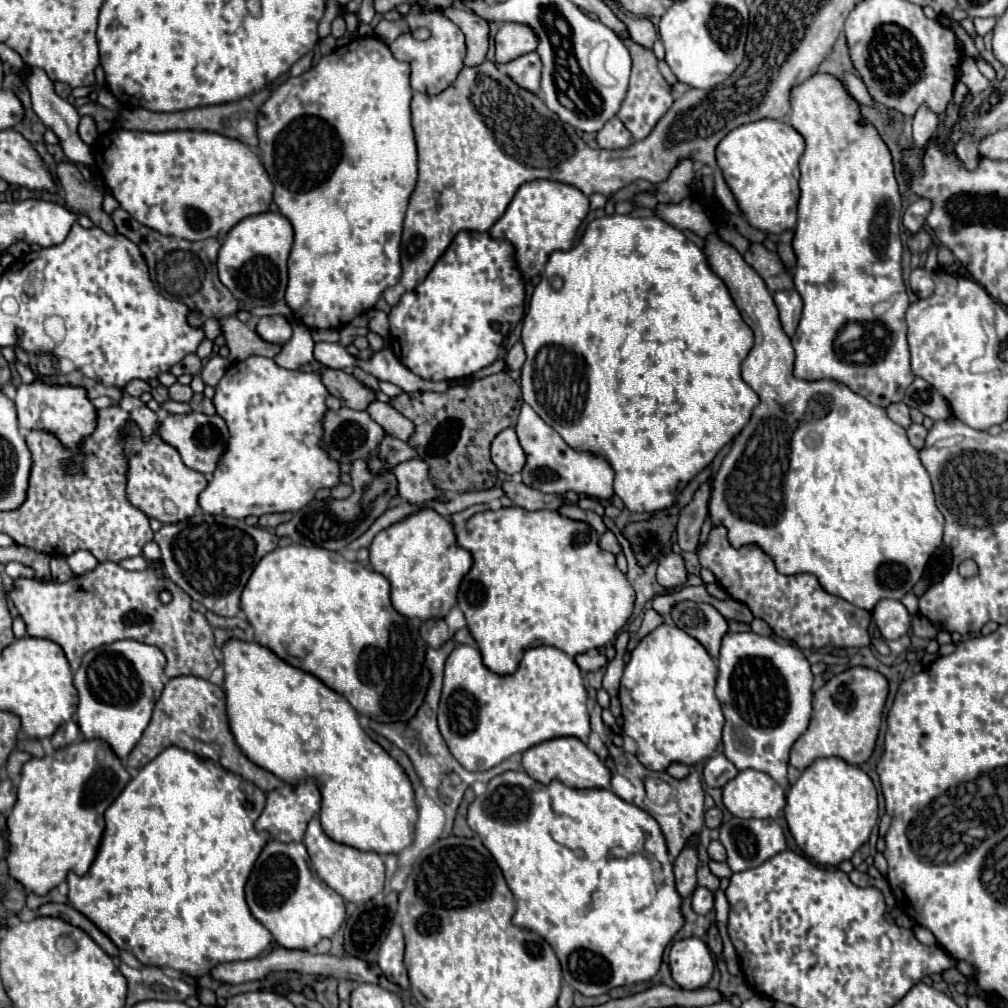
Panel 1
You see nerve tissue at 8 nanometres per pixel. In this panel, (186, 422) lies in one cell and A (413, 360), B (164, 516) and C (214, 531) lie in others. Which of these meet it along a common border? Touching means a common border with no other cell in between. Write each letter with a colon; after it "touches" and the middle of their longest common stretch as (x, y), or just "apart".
A: apart
B: touches (180, 456)
C: apart

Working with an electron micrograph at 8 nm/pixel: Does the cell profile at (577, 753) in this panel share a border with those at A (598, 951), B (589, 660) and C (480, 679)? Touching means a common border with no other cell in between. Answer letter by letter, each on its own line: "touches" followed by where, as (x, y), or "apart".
A: touches (561, 782)
B: apart
C: touches (555, 738)

